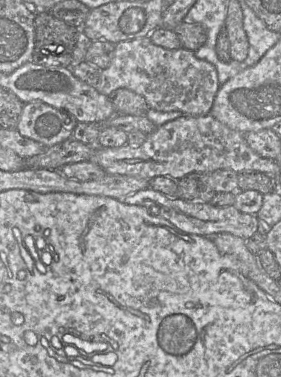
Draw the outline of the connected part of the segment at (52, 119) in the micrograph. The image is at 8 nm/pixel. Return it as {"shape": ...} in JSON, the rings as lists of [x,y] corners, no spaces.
{"shape":[[[43,102],[24,104],[16,130],[24,137],[42,143],[47,148],[72,138],[76,118]]]}

